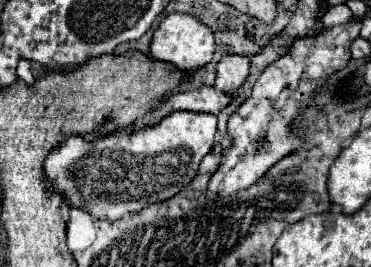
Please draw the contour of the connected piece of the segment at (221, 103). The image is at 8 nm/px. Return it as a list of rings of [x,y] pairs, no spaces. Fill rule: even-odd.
[[[198,88],[198,90],[190,90],[190,92],[180,92],[170,96],[160,108],[156,108],[146,120],[138,120],[134,122],[136,128],[144,126],[144,124],[156,124],[160,122],[164,116],[168,116],[170,112],[176,110],[190,110],[190,112],[210,112],[210,114],[218,114],[224,106],[228,106],[232,102],[232,96],[222,94],[214,88]]]

